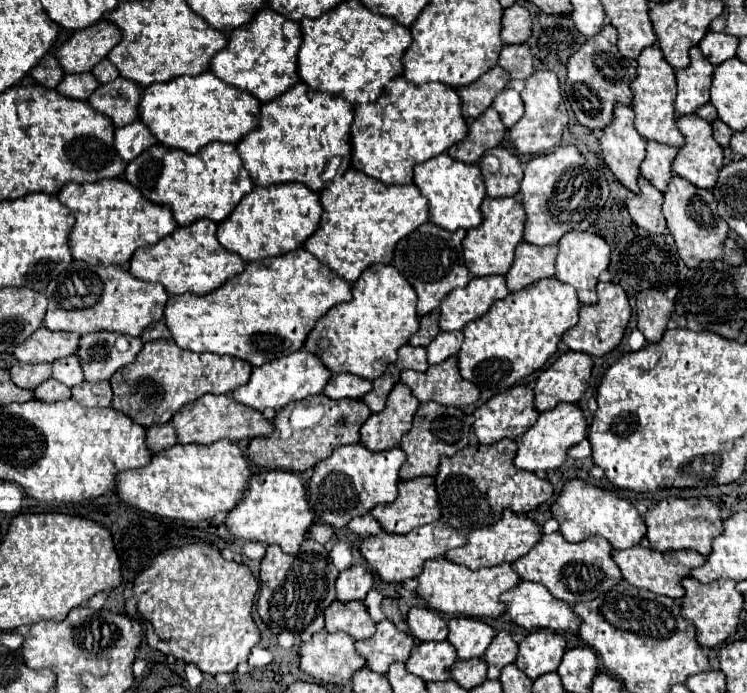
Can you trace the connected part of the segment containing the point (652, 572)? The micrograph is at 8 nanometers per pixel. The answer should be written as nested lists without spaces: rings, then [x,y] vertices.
[[[633,546],[633,548],[627,548],[627,550],[617,550],[617,552],[613,552],[613,560],[617,562],[623,578],[631,586],[641,588],[641,590],[649,590],[653,594],[669,596],[669,598],[681,598],[685,594],[685,590],[681,586],[681,578],[685,578],[691,568],[701,566],[705,562],[705,558],[699,556],[695,550],[657,552],[657,550],[643,548],[643,546]]]

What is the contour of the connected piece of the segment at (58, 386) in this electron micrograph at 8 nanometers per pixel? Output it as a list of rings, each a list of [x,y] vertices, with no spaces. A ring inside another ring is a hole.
[[[47,378],[45,382],[41,382],[37,388],[33,388],[33,394],[37,400],[43,400],[43,402],[57,402],[57,400],[71,398],[71,390],[55,378]]]

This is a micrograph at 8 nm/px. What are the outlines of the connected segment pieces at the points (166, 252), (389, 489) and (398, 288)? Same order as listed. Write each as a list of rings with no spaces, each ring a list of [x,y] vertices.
[[[197,220],[183,228],[179,226],[173,234],[161,238],[157,244],[139,248],[129,262],[129,272],[145,282],[161,282],[171,296],[183,292],[207,294],[219,288],[235,272],[243,272],[245,266],[245,260],[239,258],[239,254],[231,254],[219,246],[215,232],[217,224],[211,220]]]
[[[363,444],[339,446],[329,458],[313,466],[313,476],[307,484],[309,504],[319,520],[333,528],[343,528],[351,518],[367,514],[375,504],[395,500],[399,468],[403,462],[405,454],[399,448],[373,452]]]
[[[371,264],[351,288],[353,300],[335,304],[317,320],[305,340],[305,350],[315,354],[333,374],[349,372],[375,380],[397,358],[397,348],[417,330],[417,294],[393,266]]]

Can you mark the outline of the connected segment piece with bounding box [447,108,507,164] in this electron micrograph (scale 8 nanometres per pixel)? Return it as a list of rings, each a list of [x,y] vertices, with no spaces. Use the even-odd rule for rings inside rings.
[[[487,108],[479,118],[469,122],[469,134],[463,138],[463,142],[453,144],[447,154],[455,160],[475,164],[485,150],[495,148],[503,136],[505,136],[505,126],[499,118],[499,114],[493,108]]]

